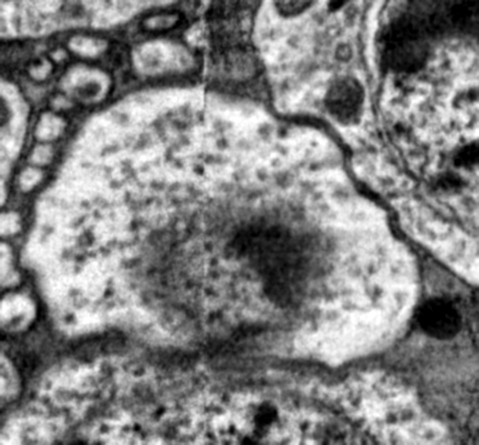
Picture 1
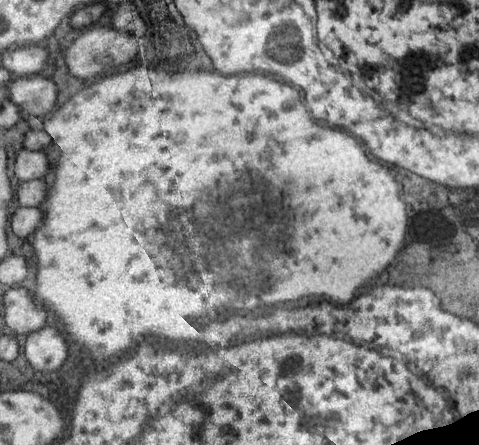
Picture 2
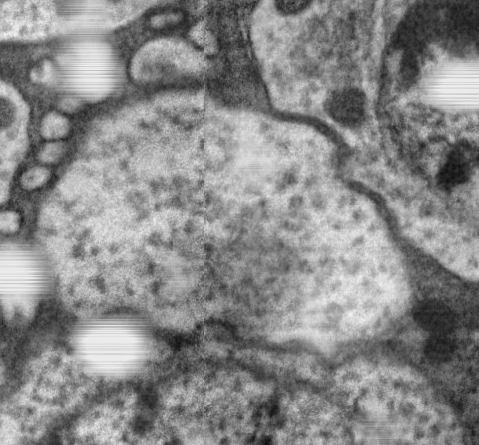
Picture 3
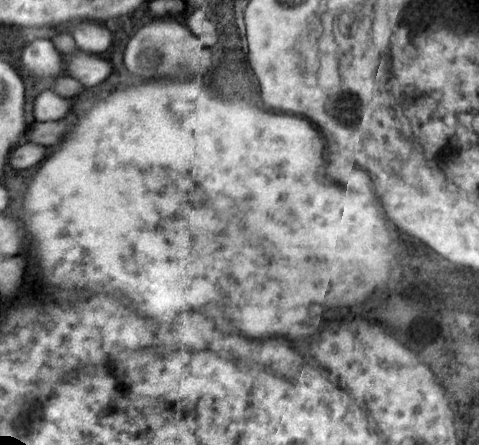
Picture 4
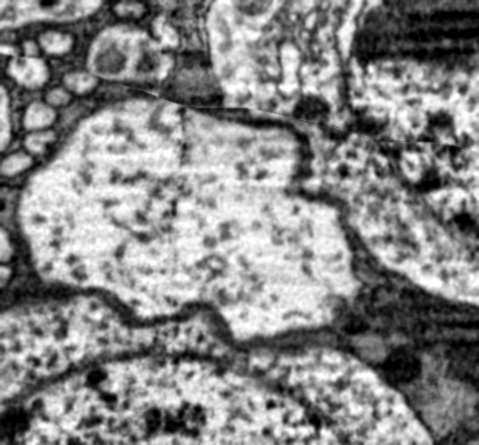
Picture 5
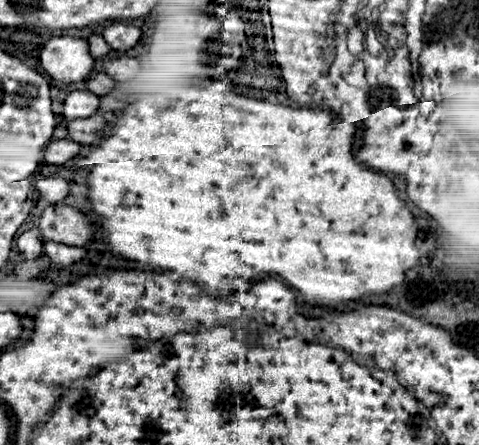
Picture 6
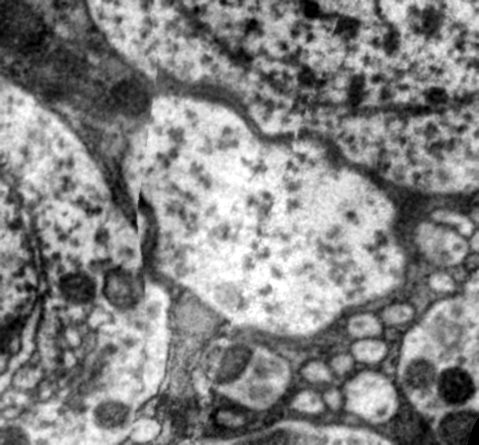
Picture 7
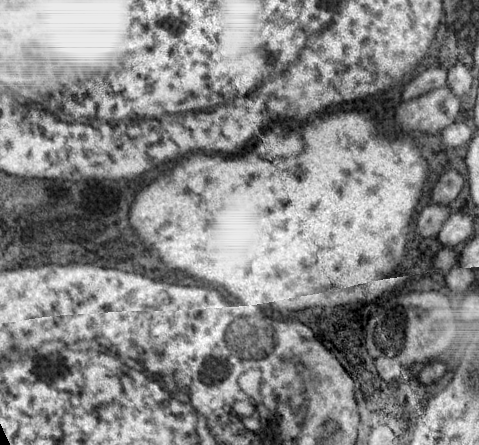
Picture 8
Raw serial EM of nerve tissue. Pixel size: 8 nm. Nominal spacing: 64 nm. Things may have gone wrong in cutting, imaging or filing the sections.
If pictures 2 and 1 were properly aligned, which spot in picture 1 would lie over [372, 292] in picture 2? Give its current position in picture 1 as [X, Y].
[363, 363]

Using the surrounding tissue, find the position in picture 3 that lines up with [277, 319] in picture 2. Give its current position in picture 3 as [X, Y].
[264, 364]

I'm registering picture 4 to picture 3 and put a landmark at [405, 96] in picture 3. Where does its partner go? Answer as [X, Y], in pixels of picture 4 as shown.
[406, 76]

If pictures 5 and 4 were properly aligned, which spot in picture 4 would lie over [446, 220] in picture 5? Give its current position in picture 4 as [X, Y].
[468, 185]

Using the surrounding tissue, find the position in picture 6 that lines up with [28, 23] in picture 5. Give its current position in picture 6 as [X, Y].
[90, 17]

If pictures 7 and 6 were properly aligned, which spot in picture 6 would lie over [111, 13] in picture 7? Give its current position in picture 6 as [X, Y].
[461, 364]

